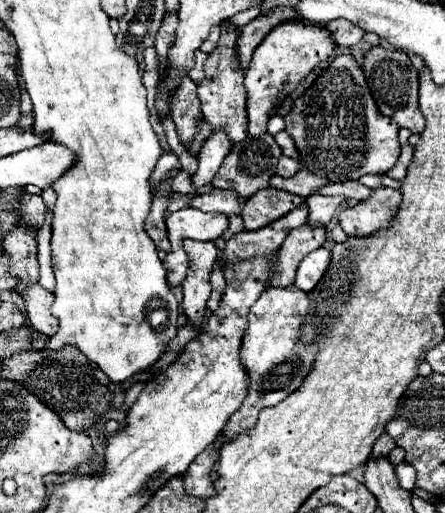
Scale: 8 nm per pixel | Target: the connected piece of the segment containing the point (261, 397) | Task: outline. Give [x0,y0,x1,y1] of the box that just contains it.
[221,286,315,442]

